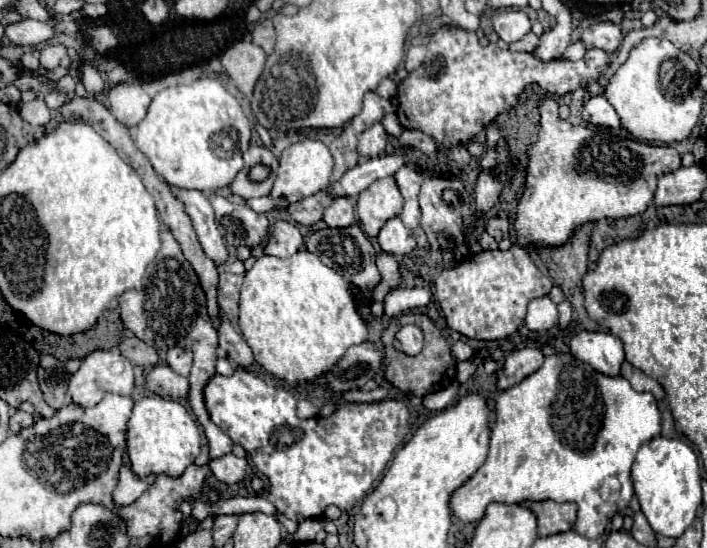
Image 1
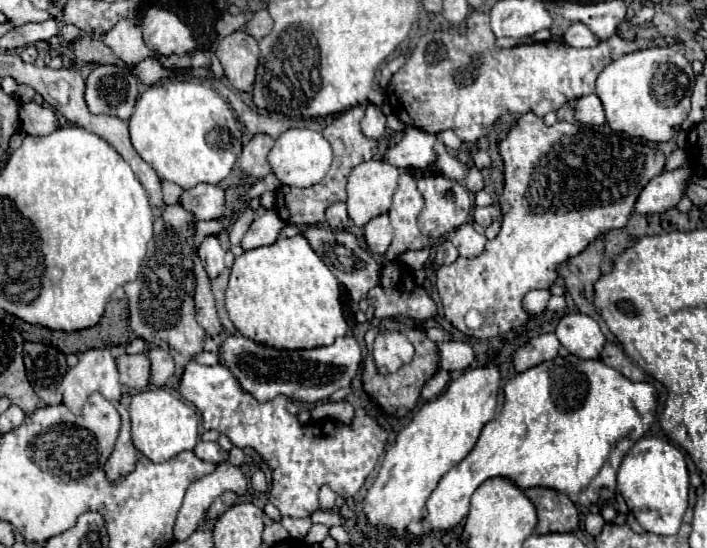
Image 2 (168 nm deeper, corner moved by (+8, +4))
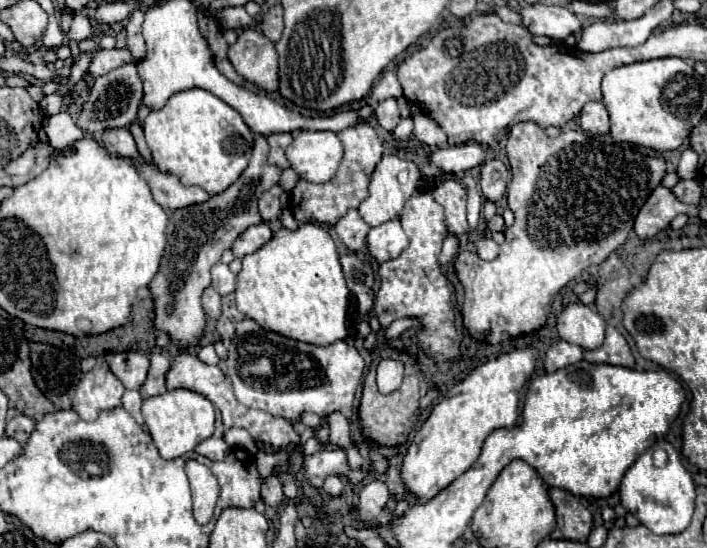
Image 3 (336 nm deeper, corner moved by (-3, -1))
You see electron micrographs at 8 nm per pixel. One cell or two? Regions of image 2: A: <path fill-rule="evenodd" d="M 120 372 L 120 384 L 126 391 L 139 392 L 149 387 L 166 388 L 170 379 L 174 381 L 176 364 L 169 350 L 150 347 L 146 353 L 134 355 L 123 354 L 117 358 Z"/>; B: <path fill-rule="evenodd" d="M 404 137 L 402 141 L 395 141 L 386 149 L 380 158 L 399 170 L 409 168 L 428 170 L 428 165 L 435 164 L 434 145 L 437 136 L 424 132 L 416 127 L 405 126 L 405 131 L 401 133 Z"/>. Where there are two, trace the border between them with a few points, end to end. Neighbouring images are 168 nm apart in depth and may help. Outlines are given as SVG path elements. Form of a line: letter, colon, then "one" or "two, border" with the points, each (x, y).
A: two, border (146, 353), (150, 361), (149, 381), (151, 386)
B: one

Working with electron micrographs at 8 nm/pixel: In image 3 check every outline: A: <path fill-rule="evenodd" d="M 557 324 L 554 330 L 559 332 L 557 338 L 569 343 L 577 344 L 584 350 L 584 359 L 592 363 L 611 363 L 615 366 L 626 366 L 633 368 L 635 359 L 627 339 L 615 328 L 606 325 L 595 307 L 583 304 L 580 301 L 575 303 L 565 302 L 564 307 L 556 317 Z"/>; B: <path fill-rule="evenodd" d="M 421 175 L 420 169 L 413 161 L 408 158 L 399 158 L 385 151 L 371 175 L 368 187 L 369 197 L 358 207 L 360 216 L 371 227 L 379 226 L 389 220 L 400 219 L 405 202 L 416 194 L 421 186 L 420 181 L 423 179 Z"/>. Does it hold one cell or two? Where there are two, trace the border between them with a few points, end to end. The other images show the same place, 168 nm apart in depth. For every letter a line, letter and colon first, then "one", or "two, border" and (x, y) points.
A: two, border (606, 325), (603, 341), (593, 349), (586, 349), (584, 351)
B: one

